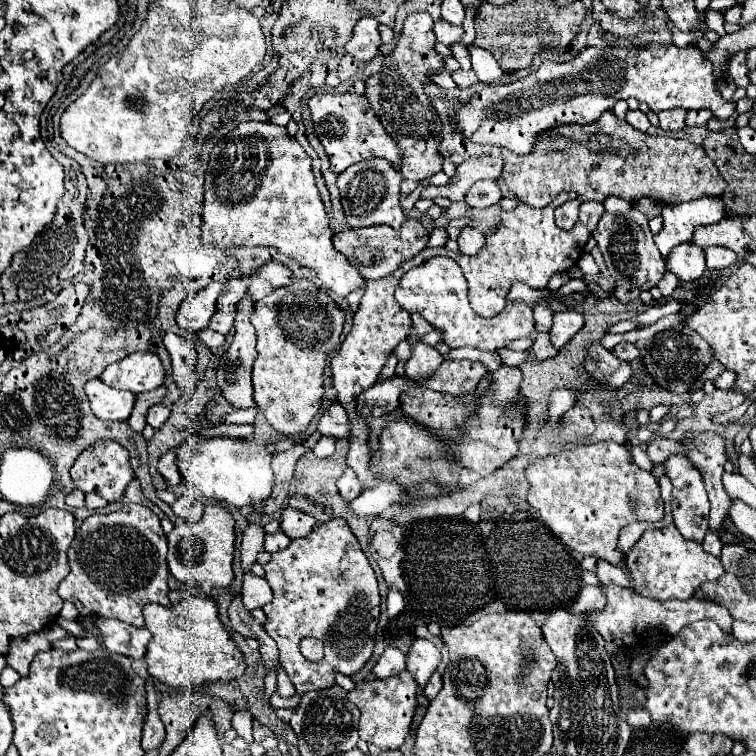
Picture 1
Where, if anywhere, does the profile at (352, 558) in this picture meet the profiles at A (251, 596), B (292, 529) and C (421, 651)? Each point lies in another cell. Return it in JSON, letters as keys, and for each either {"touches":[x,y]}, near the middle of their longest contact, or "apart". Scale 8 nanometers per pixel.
{"A":{"touches":[270,589]},"B":{"touches":[306,534]},"C":"apart"}

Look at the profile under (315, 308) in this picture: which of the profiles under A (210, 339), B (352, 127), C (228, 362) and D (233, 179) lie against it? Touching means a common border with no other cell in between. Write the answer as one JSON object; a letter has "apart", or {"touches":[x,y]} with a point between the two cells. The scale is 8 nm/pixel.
{"A":"apart","B":"apart","C":{"touches":[255,352]},"D":{"touches":[326,290]}}

